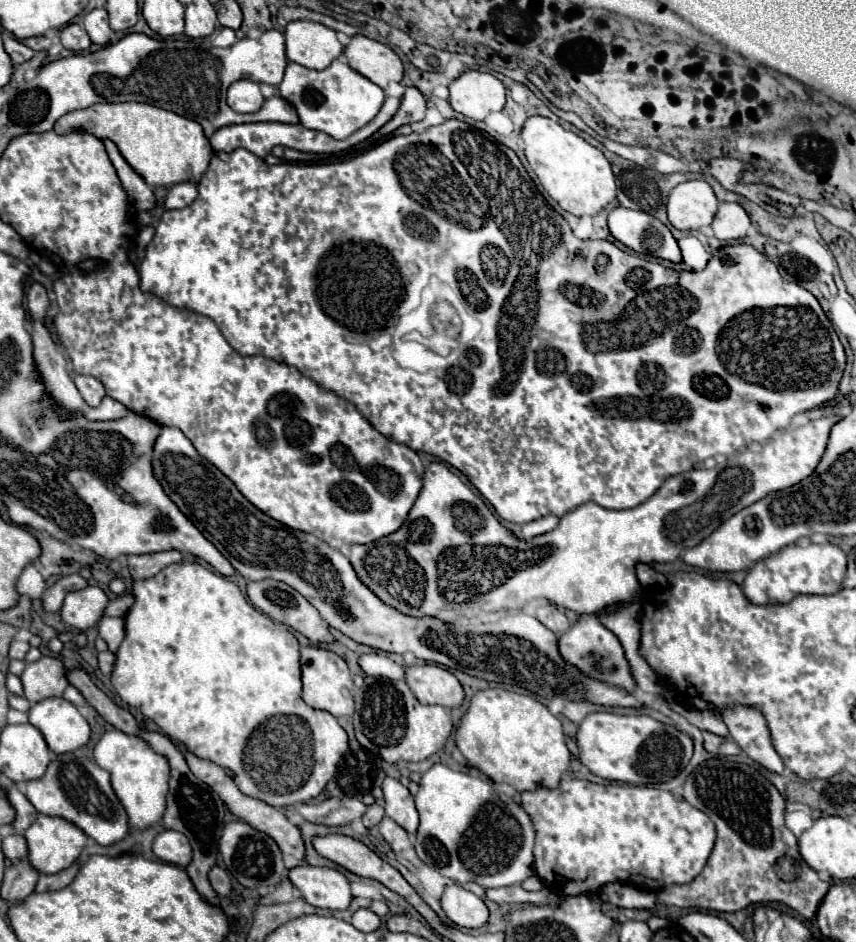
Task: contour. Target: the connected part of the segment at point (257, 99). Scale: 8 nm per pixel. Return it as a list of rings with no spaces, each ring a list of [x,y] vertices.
[[[241,79],[235,81],[229,91],[227,91],[227,105],[237,111],[237,113],[253,113],[259,111],[259,107],[263,105],[263,95],[259,91],[259,83],[249,81],[249,79]]]

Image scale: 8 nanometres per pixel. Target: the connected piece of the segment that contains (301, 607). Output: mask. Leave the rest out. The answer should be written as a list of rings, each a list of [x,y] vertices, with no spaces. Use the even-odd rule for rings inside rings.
[[[263,579],[263,581],[249,581],[247,583],[247,597],[249,601],[263,613],[267,613],[271,619],[303,633],[311,643],[329,643],[333,641],[333,635],[329,633],[327,623],[321,619],[319,611],[301,595],[297,593],[293,587],[275,581],[275,579]]]

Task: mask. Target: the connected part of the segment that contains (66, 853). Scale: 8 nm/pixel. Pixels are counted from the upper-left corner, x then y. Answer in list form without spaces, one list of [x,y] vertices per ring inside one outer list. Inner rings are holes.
[[[37,815],[35,823],[25,831],[25,839],[29,845],[29,861],[31,865],[41,871],[41,873],[59,873],[63,869],[67,869],[81,853],[81,849],[85,847],[87,835],[73,825],[71,821],[63,819],[63,817],[51,817],[51,815]]]

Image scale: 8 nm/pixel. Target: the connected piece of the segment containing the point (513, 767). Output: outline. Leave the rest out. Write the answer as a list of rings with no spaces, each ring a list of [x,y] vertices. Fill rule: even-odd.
[[[507,689],[477,691],[469,703],[467,713],[459,721],[459,727],[455,731],[455,741],[459,741],[459,751],[473,767],[489,775],[495,783],[507,783],[515,787],[519,793],[537,789],[539,785],[549,789],[557,787],[563,771],[569,767],[569,757],[571,757],[565,745],[561,721],[555,715],[551,715],[551,711],[535,697],[513,693]]]

